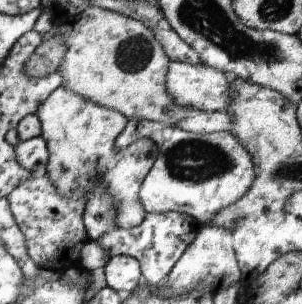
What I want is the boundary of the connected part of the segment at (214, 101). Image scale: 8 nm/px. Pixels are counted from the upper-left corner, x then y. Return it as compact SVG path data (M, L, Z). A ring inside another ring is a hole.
M171 61L166 72L166 93L178 103L180 107L198 109L209 113L210 111L228 112L232 103L230 88L232 76L217 69L207 68L203 63L191 64L181 61Z

